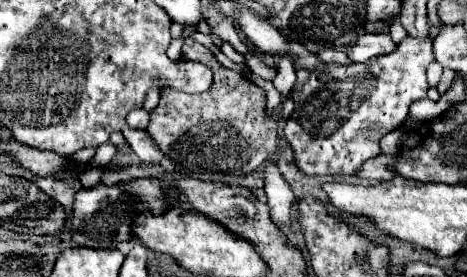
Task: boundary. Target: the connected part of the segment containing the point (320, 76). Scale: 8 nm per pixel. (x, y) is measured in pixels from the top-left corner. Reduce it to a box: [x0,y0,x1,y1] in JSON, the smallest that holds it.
[283,39,435,175]

